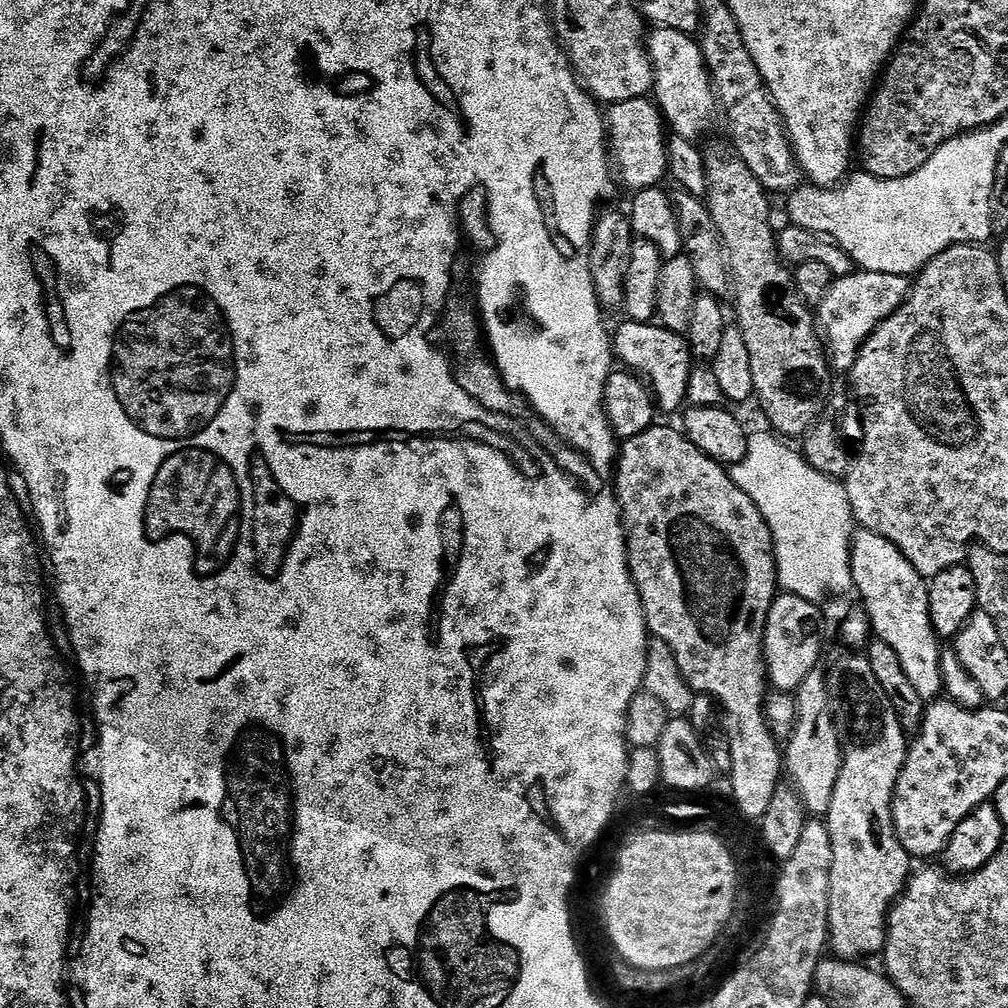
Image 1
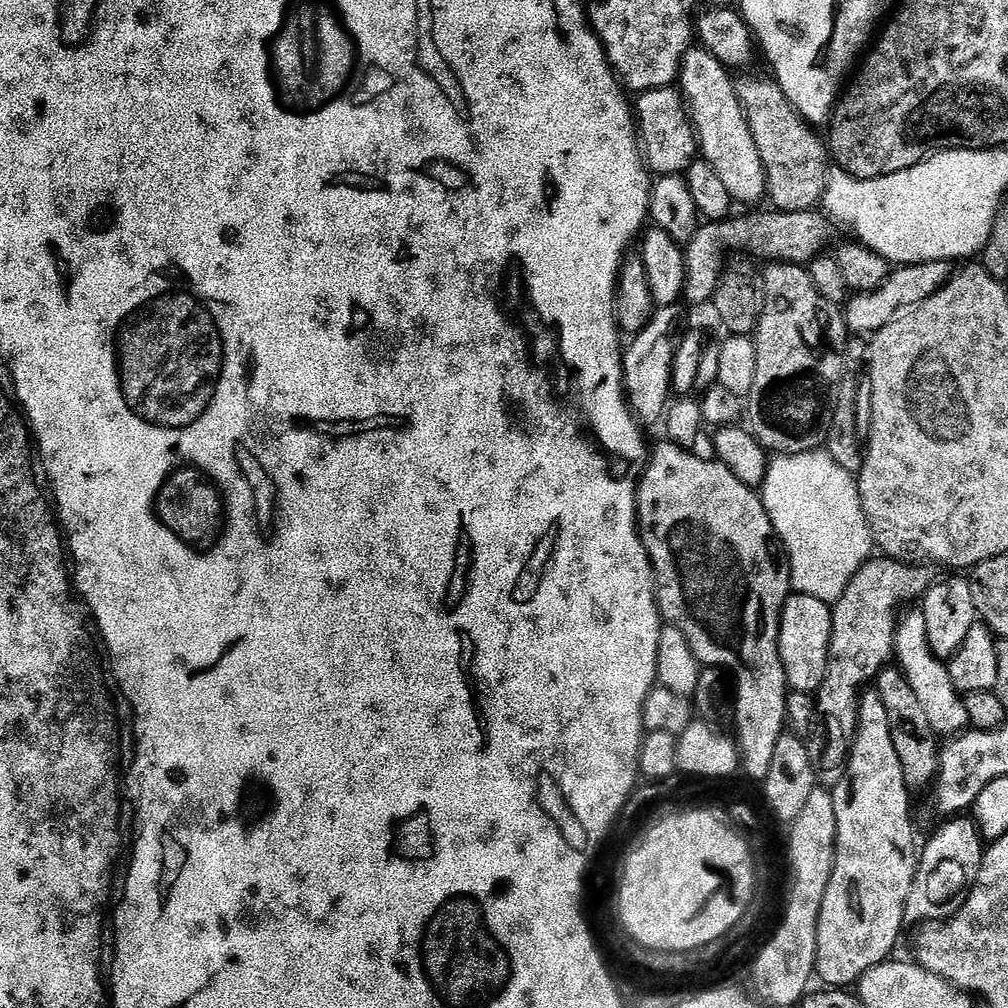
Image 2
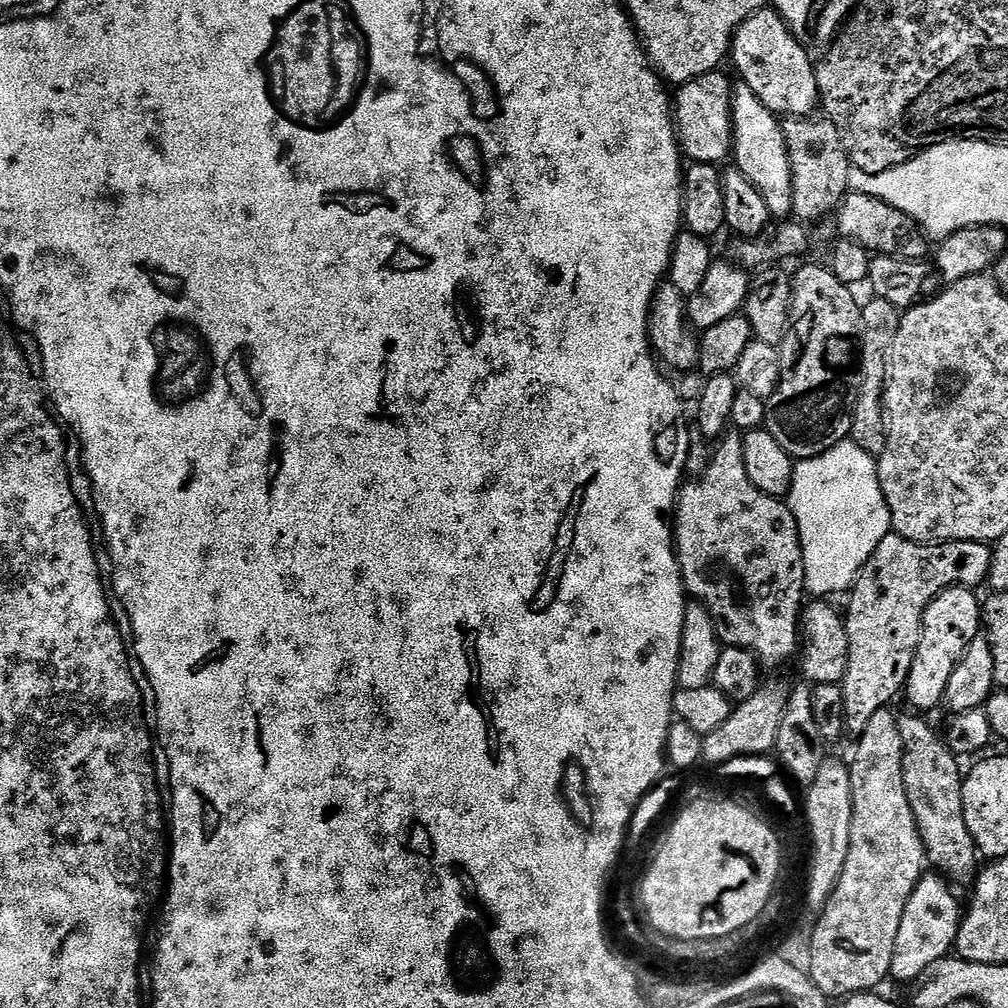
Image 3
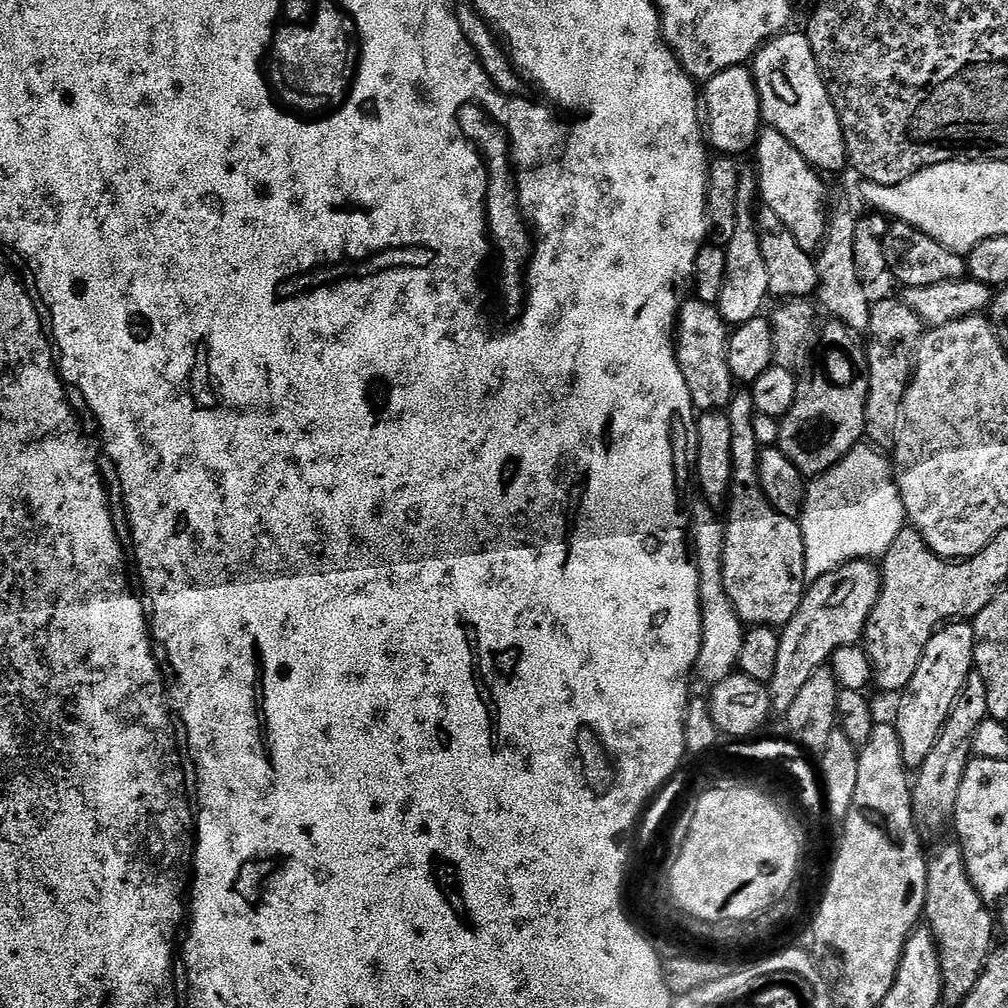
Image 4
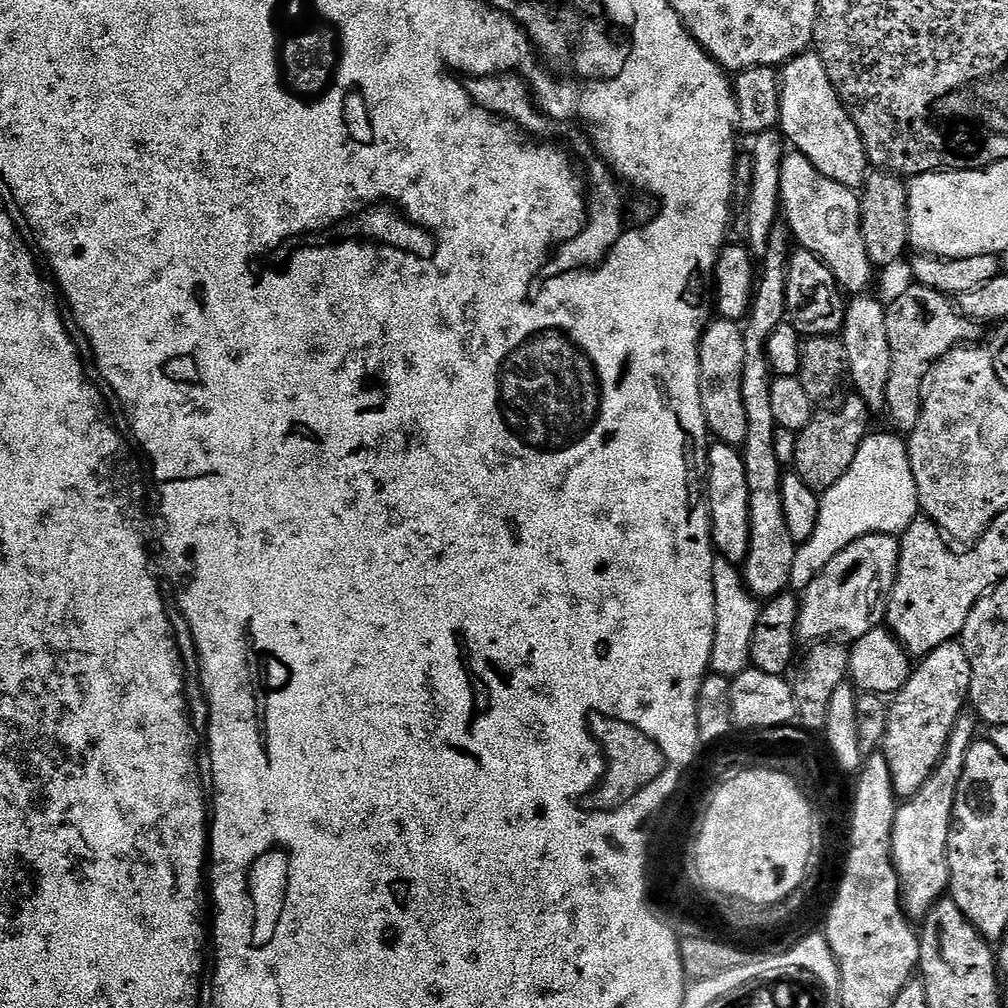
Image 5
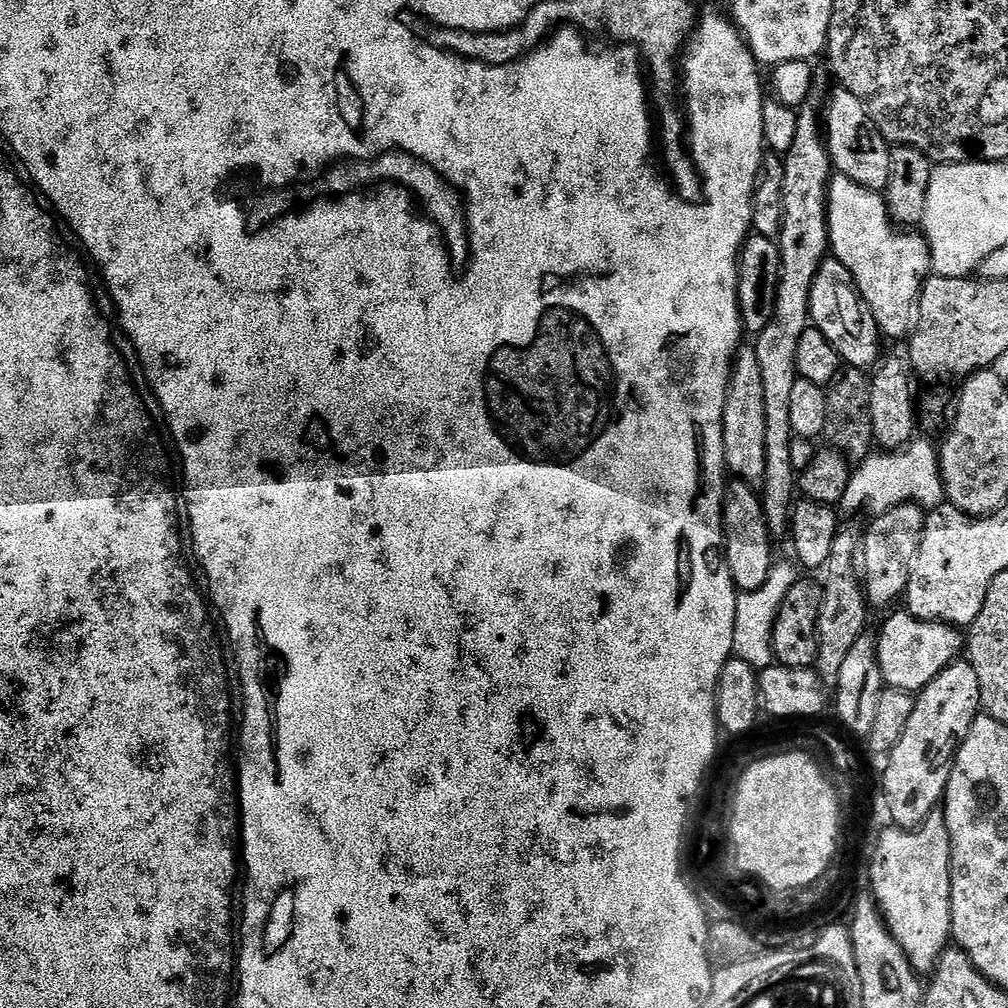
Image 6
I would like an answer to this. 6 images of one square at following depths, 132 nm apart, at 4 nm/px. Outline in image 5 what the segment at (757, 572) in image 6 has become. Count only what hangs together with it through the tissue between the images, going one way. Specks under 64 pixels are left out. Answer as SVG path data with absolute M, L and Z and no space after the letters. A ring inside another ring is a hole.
M713 443L708 449L706 477L708 516L712 519L712 546L729 563L740 566L750 550L750 482L746 482L746 462L743 451L735 444Z

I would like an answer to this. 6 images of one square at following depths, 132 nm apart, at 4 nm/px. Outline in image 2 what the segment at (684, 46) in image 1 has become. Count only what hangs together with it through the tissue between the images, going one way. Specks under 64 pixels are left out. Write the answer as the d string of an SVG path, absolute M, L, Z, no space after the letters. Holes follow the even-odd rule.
M701 48L689 49L680 67L678 84L689 107L690 118L697 137L701 157L709 163L721 179L735 203L756 204L767 195L766 172L756 142L747 124L745 113L739 102L736 85L731 71L718 62L713 55Z

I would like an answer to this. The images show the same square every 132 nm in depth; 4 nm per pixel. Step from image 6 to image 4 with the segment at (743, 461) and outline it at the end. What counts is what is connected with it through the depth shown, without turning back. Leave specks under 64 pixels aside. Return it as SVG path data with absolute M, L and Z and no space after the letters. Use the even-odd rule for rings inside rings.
M699 298L683 301L678 317L676 337L676 357L690 386L690 398L701 413L727 409L734 395L734 377L728 364L728 341L730 325L724 320L715 303Z

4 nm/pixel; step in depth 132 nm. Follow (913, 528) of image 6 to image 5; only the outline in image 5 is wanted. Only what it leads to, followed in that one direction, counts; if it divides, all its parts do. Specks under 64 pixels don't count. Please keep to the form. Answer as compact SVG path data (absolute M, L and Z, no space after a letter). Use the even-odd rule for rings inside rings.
M870 534L850 542L842 554L810 582L810 586L805 588L800 600L800 614L798 616L798 626L796 627L797 637L801 641L808 642L855 642L862 638L862 634L870 634L870 630L881 627L885 623L888 615L888 599L896 585L896 575L900 565L900 542L896 536L886 534Z

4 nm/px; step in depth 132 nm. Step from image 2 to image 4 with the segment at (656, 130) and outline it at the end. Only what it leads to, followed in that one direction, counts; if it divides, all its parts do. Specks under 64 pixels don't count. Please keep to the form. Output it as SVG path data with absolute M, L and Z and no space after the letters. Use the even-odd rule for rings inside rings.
M751 67L727 68L707 80L702 88L702 112L706 117L707 139L717 153L733 158L740 158L743 152L751 153L762 131L760 95Z

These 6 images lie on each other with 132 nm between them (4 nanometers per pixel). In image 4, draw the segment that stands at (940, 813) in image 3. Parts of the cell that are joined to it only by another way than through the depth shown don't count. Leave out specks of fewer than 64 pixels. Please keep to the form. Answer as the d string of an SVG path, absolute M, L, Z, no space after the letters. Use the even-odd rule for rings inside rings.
M959 843L944 844L933 856L927 857L926 902L923 919L938 950L942 966L944 1000L959 1006L973 990L983 966L994 949L994 912L974 890Z

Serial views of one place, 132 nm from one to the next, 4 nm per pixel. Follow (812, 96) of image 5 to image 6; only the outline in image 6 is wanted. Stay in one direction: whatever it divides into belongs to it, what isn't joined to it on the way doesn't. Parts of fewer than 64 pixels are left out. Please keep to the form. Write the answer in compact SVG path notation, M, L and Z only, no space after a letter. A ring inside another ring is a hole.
M833 87L822 113L822 128L826 133L828 156L832 160L833 169L839 175L858 182L858 186L868 188L872 192L883 193L890 178L890 145L887 140L882 139L880 132L872 124L871 118L866 114L863 102L854 98L854 94L850 94L845 88Z

